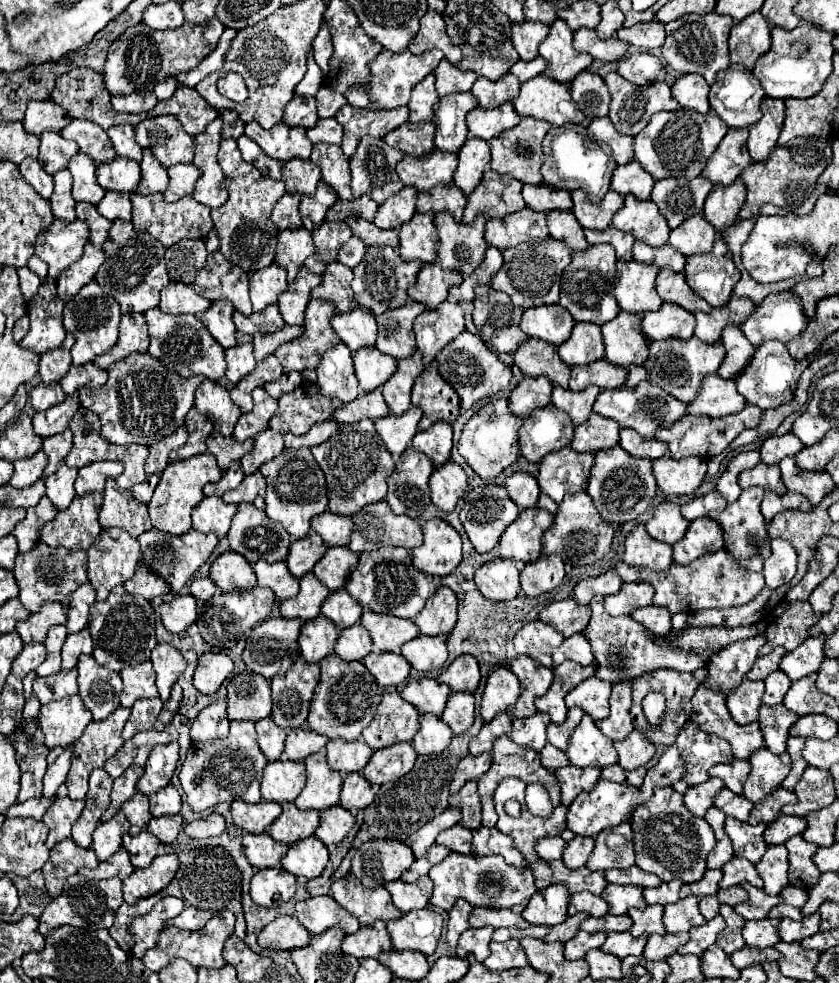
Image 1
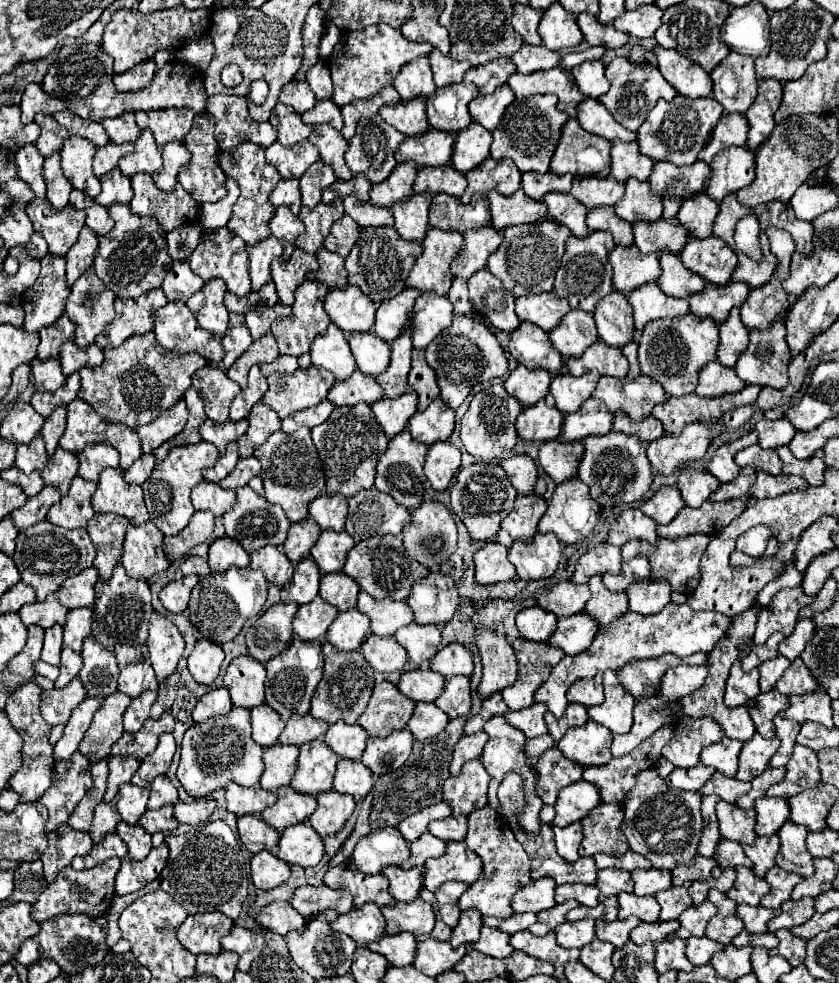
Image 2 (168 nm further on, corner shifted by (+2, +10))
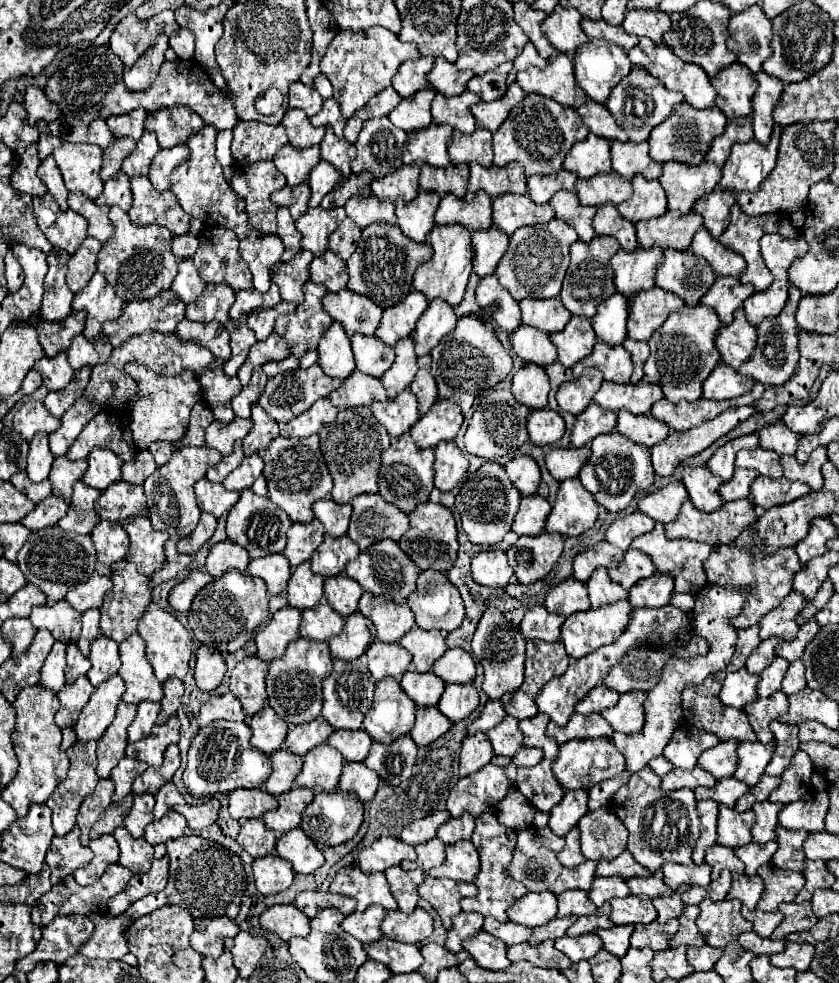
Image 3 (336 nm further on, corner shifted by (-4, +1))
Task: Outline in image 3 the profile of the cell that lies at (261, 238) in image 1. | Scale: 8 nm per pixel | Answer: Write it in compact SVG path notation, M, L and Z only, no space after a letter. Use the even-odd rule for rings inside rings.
M257 161L249 165L237 165L233 179L233 191L245 199L249 227L261 235L275 235L277 207L271 203L271 193L285 187L285 177L275 169L273 161Z

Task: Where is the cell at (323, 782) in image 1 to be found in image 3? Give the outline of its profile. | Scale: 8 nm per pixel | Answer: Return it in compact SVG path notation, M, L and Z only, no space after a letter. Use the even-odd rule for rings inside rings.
M327 743L311 749L303 757L303 769L295 779L295 787L309 787L315 793L335 791L343 767L343 755Z

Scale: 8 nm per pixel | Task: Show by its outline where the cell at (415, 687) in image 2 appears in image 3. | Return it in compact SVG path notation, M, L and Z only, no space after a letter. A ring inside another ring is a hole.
M407 671L401 679L403 691L417 703L417 707L435 707L443 695L445 683L435 673Z

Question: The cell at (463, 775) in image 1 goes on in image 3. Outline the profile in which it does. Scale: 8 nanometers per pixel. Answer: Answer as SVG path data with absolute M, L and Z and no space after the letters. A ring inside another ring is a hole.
M475 733L467 735L463 739L461 747L461 761L459 761L459 775L467 777L475 771L479 771L483 765L487 765L493 757L491 741L487 739L485 733Z

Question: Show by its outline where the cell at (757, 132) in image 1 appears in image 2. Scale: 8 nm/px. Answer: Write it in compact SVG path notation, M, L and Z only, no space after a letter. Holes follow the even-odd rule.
M763 78L759 82L757 98L755 98L753 106L745 112L745 118L749 122L747 146L751 150L757 150L769 138L773 124L775 124L773 114L777 112L779 104L781 104L781 94L783 94L781 82L777 82L773 78Z

